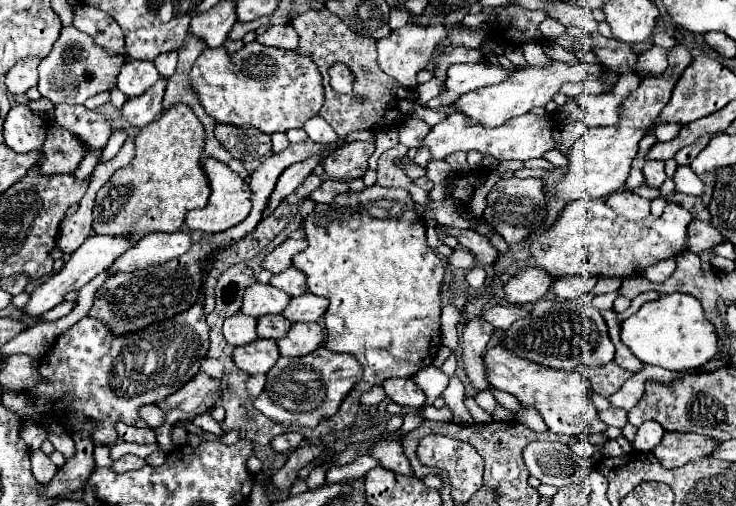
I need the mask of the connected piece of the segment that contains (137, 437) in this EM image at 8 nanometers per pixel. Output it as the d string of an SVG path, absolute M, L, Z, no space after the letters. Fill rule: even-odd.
M122 421L116 423L116 431L118 431L118 437L122 441L128 441L128 443L154 443L156 441L156 433L154 429L140 429L140 427L134 427L134 425L124 425Z

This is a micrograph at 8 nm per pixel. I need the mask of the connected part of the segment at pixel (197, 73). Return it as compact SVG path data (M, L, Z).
M258 41L246 43L236 53L228 53L224 47L206 49L190 71L190 85L198 93L204 111L218 123L260 129L266 135L302 127L318 115L324 103L320 69L316 69L312 57L296 49L266 47Z

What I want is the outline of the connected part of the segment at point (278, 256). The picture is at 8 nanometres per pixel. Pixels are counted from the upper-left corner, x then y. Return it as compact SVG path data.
M286 239L280 247L276 247L274 251L270 251L266 255L266 259L262 261L262 267L272 271L272 273L280 273L288 267L292 267L292 257L300 251L304 251L308 245L306 239Z

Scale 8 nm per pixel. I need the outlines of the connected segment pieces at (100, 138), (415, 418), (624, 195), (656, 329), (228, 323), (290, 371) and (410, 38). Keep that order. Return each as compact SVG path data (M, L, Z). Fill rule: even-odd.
M56 105L56 125L60 125L62 129L68 129L70 133L74 133L76 137L80 137L80 141L84 141L84 149L86 153L94 153L94 151L102 151L112 135L108 121L96 113L86 109L84 105Z
M410 411L410 413L406 413L404 415L404 425L400 427L400 433L398 433L398 443L402 443L402 439L404 439L404 435L408 435L412 429L416 429L420 423L422 423L424 419L416 413L416 411Z
M622 189L618 193L612 193L606 199L606 205L614 213L618 213L626 219L632 219L632 221L640 221L640 219L648 217L648 213L650 213L650 201L632 193L632 191L626 191L626 189Z
M688 293L664 295L656 301L644 303L638 313L622 323L622 341L642 363L670 371L698 369L718 353L716 327L708 321L702 303Z
M236 313L224 321L224 339L238 347L238 345L248 345L258 339L256 335L256 319L244 313Z
M318 347L304 357L280 357L276 365L266 373L264 391L254 399L254 407L268 419L282 425L316 427L322 419L334 415L348 395L348 391L360 381L362 365L356 357L344 353L332 353L326 347Z
M404 25L400 29L394 29L390 37L384 37L376 41L378 47L378 65L384 73L394 77L400 85L408 89L416 89L416 73L426 67L426 63L440 51L440 41L446 37L444 27L420 27L420 25Z

